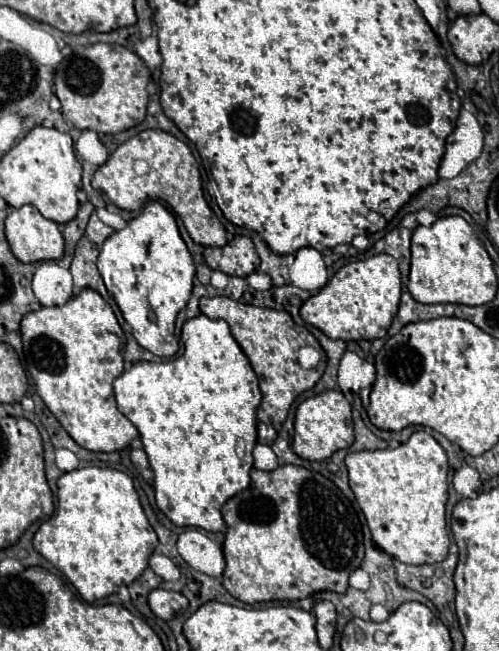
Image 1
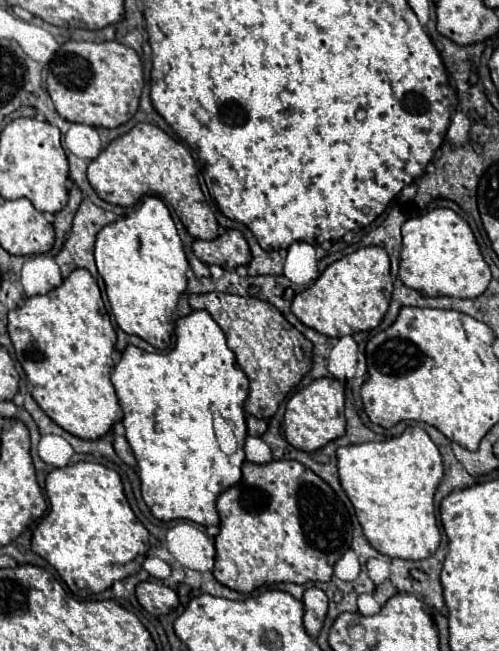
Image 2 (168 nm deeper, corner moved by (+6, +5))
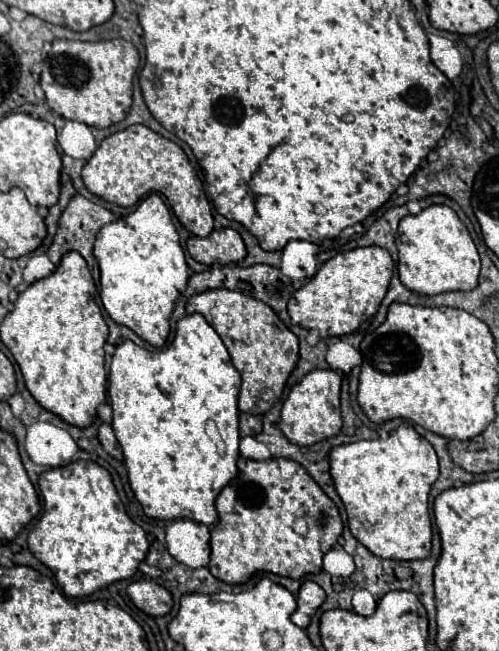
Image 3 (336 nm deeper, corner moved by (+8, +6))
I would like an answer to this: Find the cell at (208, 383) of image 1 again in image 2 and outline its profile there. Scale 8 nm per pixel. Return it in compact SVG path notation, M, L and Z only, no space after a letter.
M195 310L189 316L179 318L174 334L175 348L167 354L151 354L129 344L123 350L121 362L111 372L111 382L115 386L123 410L121 422L125 426L125 438L139 466L141 496L147 508L151 510L151 514L163 522L191 520L201 526L211 526L211 524L219 526L219 514L215 510L217 496L241 480L241 464L245 462L243 444L247 438L247 426L245 426L243 402L249 394L249 380L245 378L245 372L239 368L235 354L227 348L223 330L209 316L209 312Z

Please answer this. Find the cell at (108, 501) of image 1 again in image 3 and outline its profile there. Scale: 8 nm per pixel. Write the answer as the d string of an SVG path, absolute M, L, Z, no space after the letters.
M73 461L65 467L41 473L39 489L43 495L43 517L29 533L29 551L55 573L55 579L67 597L87 597L101 587L135 575L139 563L147 555L149 543L145 531L127 515L107 469L93 461Z

